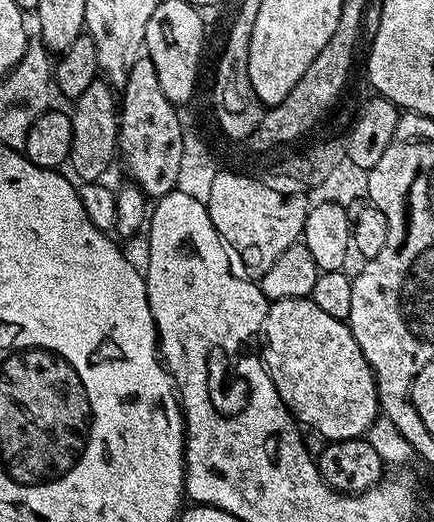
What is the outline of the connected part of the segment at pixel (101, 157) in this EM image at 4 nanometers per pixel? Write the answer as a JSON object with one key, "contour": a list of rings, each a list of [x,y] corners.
{"contour":[[[98,79],[83,91],[83,95],[75,98],[74,109],[71,109],[73,119],[73,134],[71,135],[71,151],[67,162],[68,168],[73,168],[72,176],[82,182],[100,182],[113,165],[113,157],[119,153],[119,101],[115,90],[108,81]]]}

